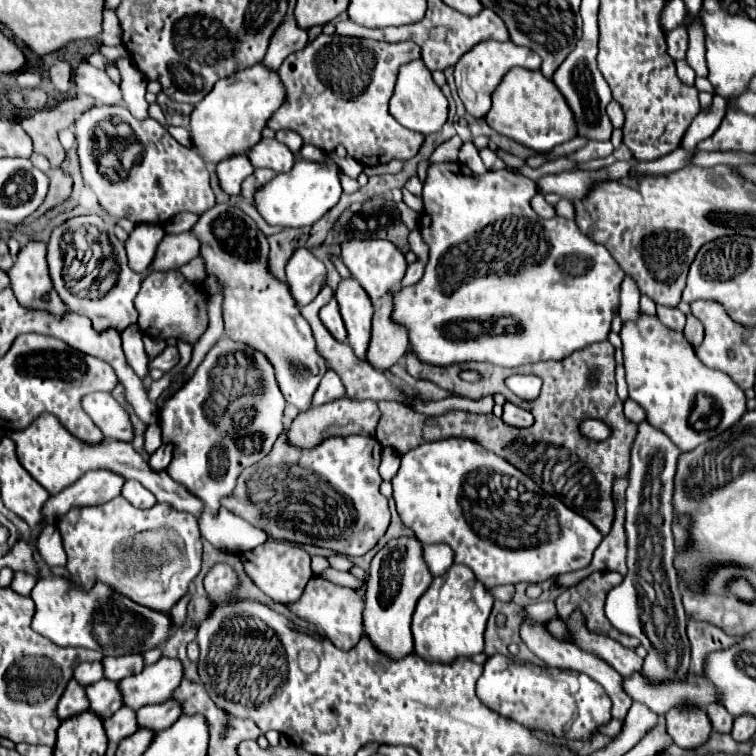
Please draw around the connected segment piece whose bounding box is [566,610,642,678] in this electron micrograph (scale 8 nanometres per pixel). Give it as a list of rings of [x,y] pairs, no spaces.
[[[574,610],[570,614],[570,618],[566,620],[566,628],[568,628],[568,642],[576,644],[580,650],[596,654],[600,660],[608,662],[618,674],[622,674],[624,678],[632,676],[634,672],[640,672],[642,668],[642,658],[632,650],[632,648],[624,648],[620,642],[590,632],[586,622],[586,618],[582,616],[580,610]]]

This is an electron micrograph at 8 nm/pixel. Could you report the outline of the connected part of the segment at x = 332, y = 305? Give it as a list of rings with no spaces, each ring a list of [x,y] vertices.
[[[332,298],[322,310],[320,310],[320,320],[326,326],[326,330],[338,340],[338,342],[346,342],[346,328],[338,310],[338,302]]]

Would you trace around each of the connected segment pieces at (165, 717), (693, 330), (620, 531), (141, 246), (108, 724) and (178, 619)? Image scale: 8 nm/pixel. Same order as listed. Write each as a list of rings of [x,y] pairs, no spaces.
[[[168,698],[166,702],[160,702],[160,704],[142,706],[138,710],[138,722],[142,728],[160,732],[160,730],[172,726],[172,722],[176,722],[180,718],[180,714],[182,714],[180,702],[174,698]]]
[[[694,314],[688,316],[686,328],[684,328],[684,336],[688,338],[688,342],[690,342],[692,346],[698,346],[698,344],[702,342],[702,338],[704,338],[704,328],[702,328],[700,320],[694,318]]]
[[[622,476],[616,478],[616,484],[612,486],[612,498],[616,506],[616,518],[612,524],[610,534],[600,542],[600,546],[594,552],[590,572],[596,570],[616,570],[620,574],[626,574],[626,534],[624,534],[624,492],[626,492],[628,478]]]
[[[138,224],[136,230],[130,234],[126,242],[126,252],[128,252],[128,264],[134,272],[142,274],[146,266],[150,266],[156,246],[162,242],[166,236],[164,228],[158,224]]]
[[[124,706],[114,716],[110,716],[110,718],[104,720],[104,728],[106,728],[106,734],[108,734],[110,742],[120,742],[128,734],[134,734],[138,730],[136,712],[132,708]]]
[[[184,596],[184,598],[172,608],[172,614],[170,614],[170,618],[172,618],[172,630],[176,630],[176,628],[180,628],[180,626],[184,624],[184,620],[186,620],[186,606],[188,606],[188,600],[190,600],[190,596]]]

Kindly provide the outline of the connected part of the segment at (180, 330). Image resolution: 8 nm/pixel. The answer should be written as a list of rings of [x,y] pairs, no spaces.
[[[178,270],[170,272],[152,272],[144,282],[136,296],[136,310],[138,310],[138,324],[144,334],[152,338],[178,338],[188,344],[196,344],[198,338],[208,328],[208,296],[188,284]]]

